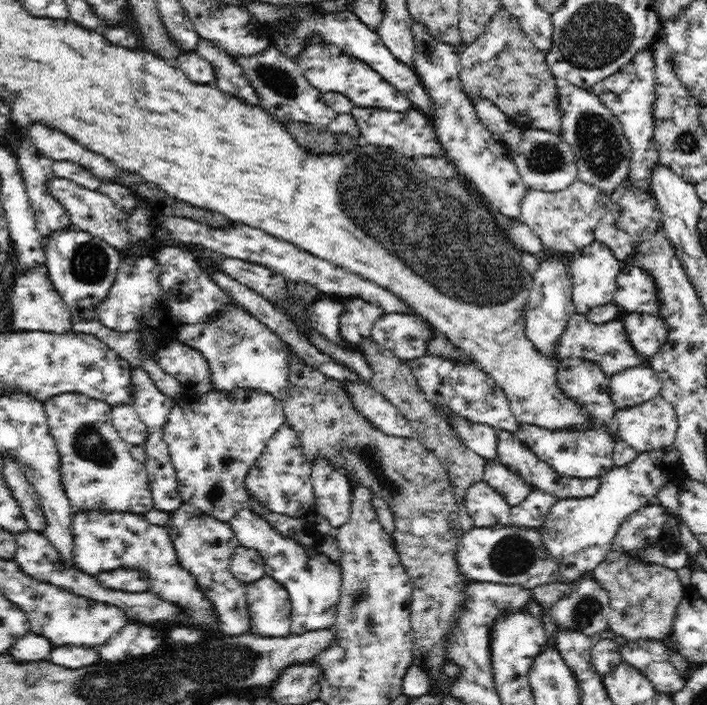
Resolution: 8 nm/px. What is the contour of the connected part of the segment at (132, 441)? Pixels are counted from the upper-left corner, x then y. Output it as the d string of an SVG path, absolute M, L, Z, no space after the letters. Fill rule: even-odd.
M132 404L111 406L114 428L118 434L130 445L143 445L148 429L140 420Z

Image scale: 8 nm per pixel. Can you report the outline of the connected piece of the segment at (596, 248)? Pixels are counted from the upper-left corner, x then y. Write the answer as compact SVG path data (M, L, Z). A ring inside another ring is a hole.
M592 242L580 252L569 256L570 273L573 280L572 302L575 312L586 315L586 312L596 306L612 303L617 289L618 274L623 269L622 264L614 257L614 250L604 243Z

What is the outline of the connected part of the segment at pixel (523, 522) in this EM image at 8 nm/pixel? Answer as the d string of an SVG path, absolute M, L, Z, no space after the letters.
M531 487L526 498L511 507L511 524L523 529L539 529L543 522L546 522L548 513L558 499L550 493L543 493L540 489Z

